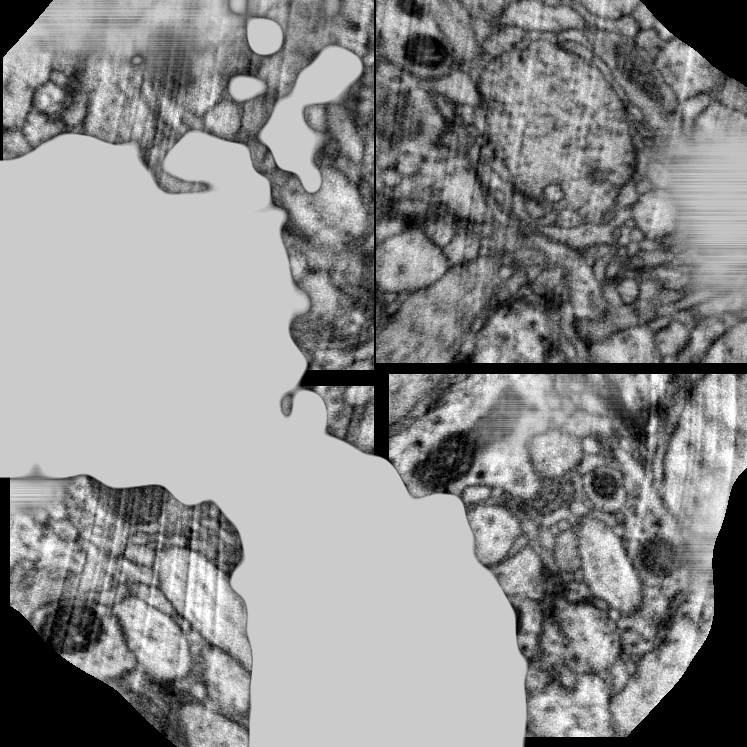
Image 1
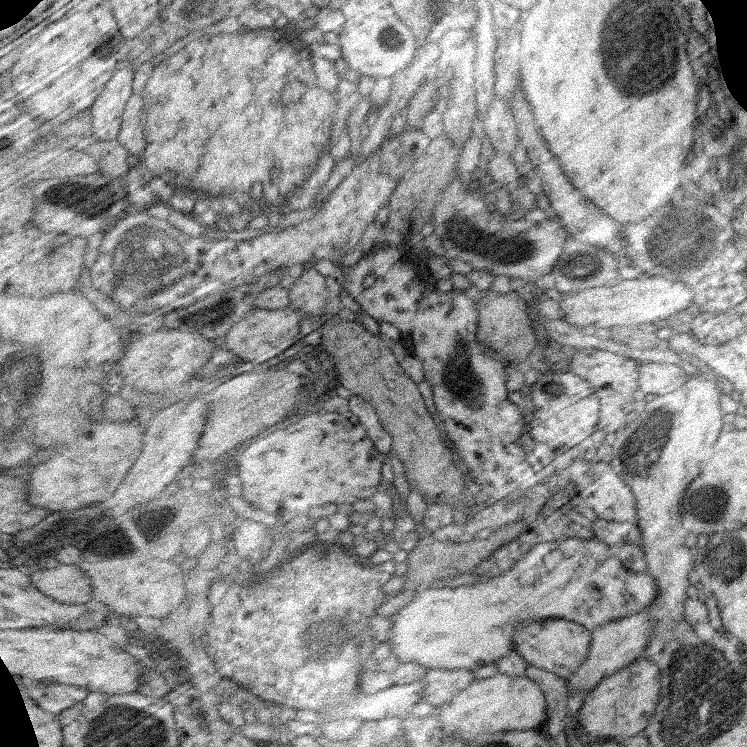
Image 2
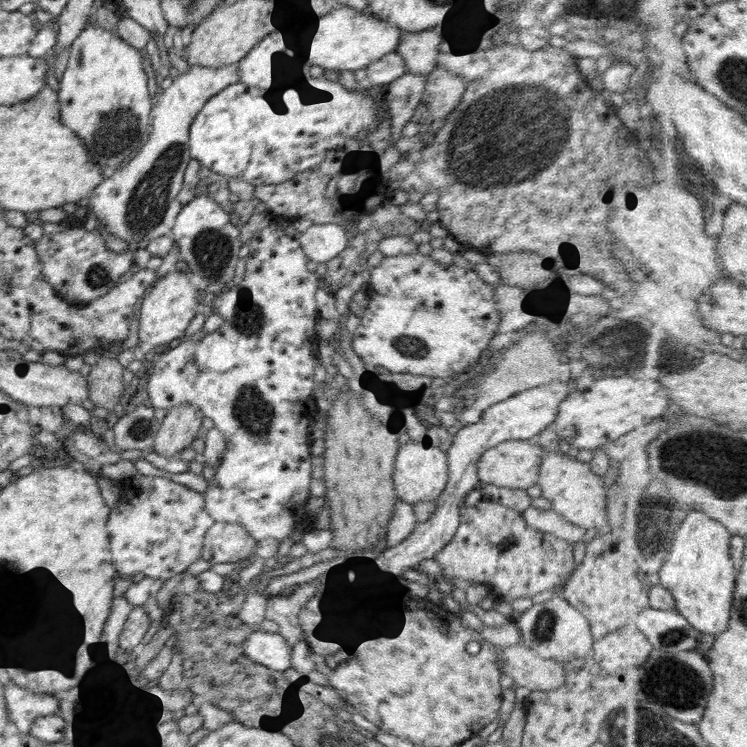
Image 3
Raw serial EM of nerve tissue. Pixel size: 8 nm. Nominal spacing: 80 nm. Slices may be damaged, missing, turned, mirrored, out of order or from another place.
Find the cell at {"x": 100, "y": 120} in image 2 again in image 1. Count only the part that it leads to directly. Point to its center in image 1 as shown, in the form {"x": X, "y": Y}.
{"x": 526, "y": 14}

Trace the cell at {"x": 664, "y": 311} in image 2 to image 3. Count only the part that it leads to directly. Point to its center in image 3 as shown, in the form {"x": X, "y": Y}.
{"x": 38, "y": 385}

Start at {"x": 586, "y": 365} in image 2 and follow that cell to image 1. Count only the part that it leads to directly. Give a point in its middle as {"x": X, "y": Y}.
{"x": 578, "y": 634}

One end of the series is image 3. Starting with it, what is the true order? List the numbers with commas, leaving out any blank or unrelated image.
3, 1, 2

